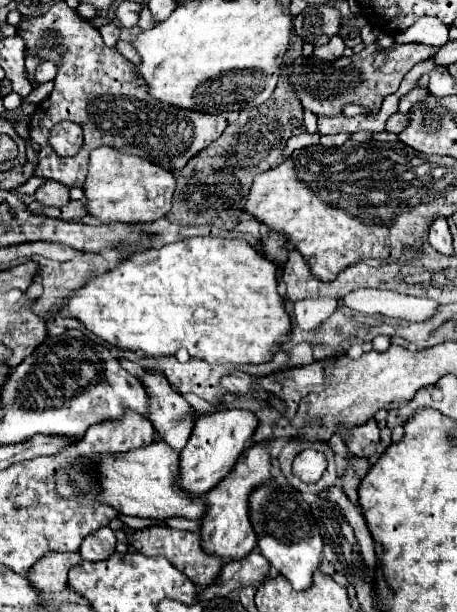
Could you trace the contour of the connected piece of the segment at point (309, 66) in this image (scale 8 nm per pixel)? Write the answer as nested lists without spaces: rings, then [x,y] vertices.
[[[371,43],[361,53],[341,57],[335,63],[323,63],[323,71],[319,59],[299,57],[295,65],[287,69],[287,73],[293,83],[293,89],[301,99],[303,109],[313,111],[315,115],[337,115],[347,103],[359,103],[369,107],[371,113],[377,113],[381,109],[383,99],[399,89],[399,83],[407,75],[407,71],[411,71],[423,59],[433,57],[437,51],[437,47],[421,43],[393,45],[391,49],[383,49],[377,43]]]

